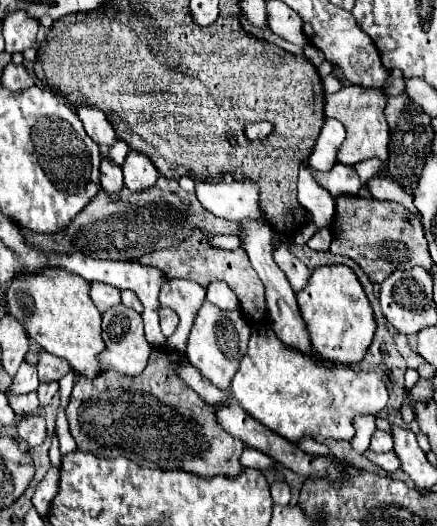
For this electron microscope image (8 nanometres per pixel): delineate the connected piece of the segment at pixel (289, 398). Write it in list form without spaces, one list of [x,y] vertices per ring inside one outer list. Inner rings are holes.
[[[253,324],[247,354],[243,356],[239,370],[231,382],[231,392],[239,406],[247,410],[269,430],[281,434],[289,442],[297,442],[303,436],[323,436],[333,440],[351,440],[355,436],[353,418],[361,414],[377,414],[387,404],[385,382],[367,370],[353,370],[351,366],[333,364],[323,358],[303,354],[297,348],[285,346],[267,324]]]

